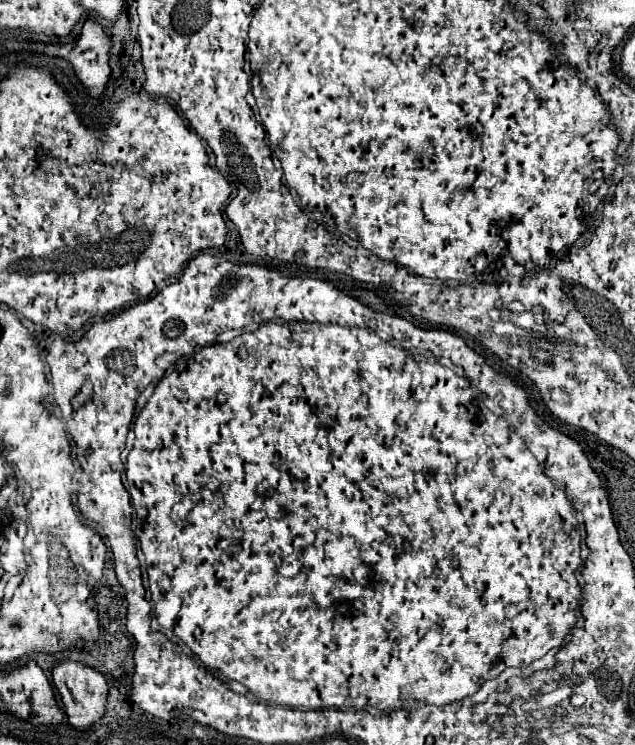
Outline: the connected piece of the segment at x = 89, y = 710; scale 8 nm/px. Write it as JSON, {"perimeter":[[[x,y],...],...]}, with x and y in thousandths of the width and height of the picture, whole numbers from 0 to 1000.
{"perimeter":[[[101,885],[101,887],[85,893],[82,909],[85,909],[88,925],[98,933],[101,952],[104,952],[104,960],[107,960],[107,970],[113,976],[139,979],[145,970],[151,970],[164,960],[164,954],[167,954],[167,936],[170,936],[170,919],[167,919],[164,909],[154,901],[148,901],[148,895],[135,895],[126,887]]]}

